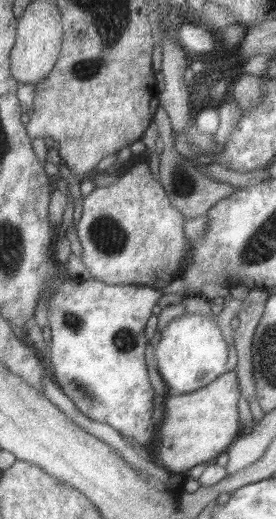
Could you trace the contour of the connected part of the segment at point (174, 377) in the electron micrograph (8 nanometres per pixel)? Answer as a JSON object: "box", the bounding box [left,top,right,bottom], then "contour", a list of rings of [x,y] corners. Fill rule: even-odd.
{"box":[157,313,227,395],"contour":[[[185,313],[173,318],[161,334],[157,344],[157,365],[166,380],[169,395],[182,395],[203,388],[227,371],[227,342],[213,318],[200,313]]]}

